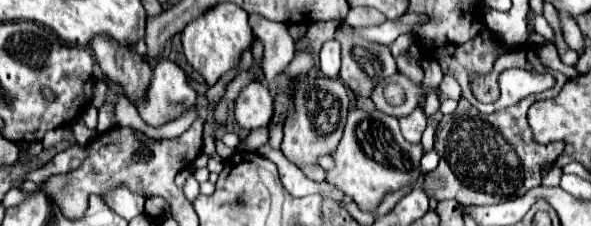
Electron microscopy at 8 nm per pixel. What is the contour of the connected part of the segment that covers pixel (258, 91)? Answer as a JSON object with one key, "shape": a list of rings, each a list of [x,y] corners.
{"shape":[[[252,81],[234,99],[234,117],[244,129],[266,127],[272,119],[272,95],[266,85]]]}

